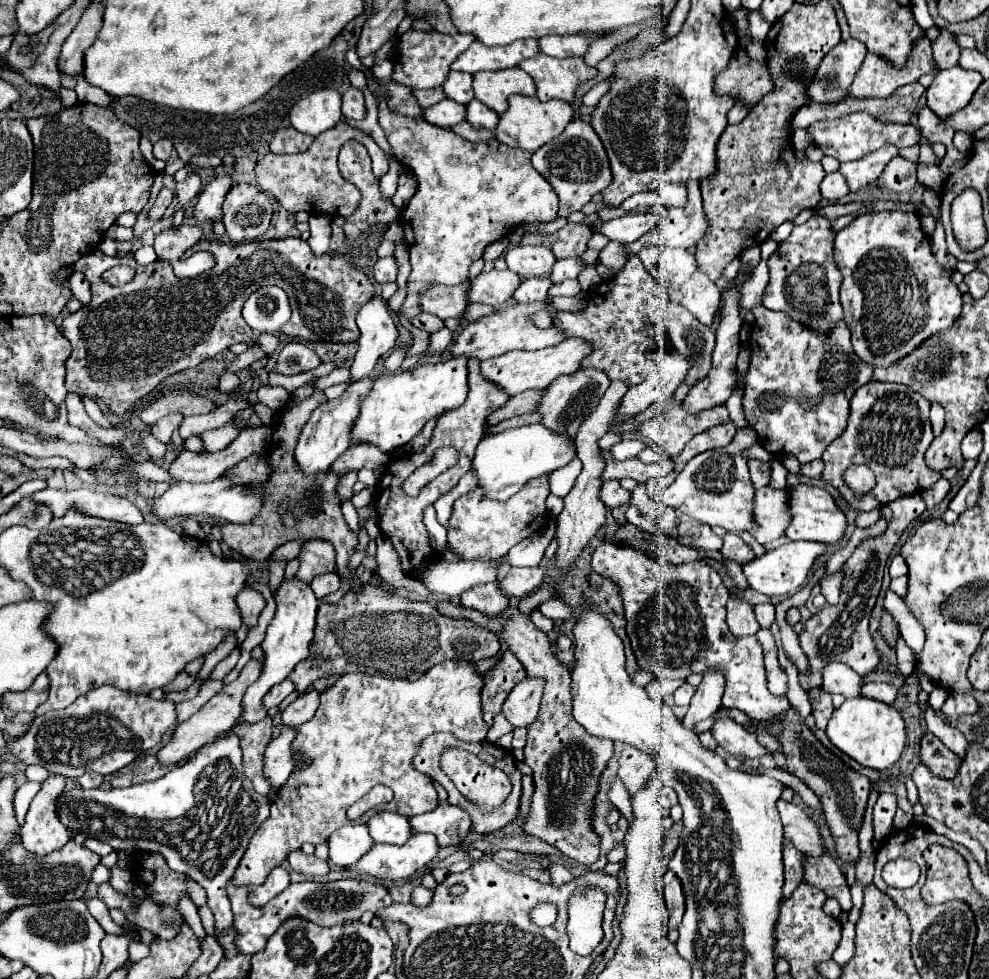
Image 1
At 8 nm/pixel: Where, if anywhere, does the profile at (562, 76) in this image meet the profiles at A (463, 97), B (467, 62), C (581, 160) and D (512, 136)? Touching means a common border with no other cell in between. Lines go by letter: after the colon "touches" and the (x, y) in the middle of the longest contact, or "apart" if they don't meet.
A: apart
B: touches (527, 58)
C: apart
D: touches (555, 98)

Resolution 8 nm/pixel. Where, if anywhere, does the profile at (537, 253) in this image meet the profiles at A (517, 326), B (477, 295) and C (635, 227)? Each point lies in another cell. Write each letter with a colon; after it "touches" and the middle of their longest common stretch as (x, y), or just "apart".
A: apart
B: touches (515, 273)
C: apart

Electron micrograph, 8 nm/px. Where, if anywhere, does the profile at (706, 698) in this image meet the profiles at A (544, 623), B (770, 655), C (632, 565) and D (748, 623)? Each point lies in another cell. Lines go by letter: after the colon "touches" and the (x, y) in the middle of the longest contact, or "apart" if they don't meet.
A: apart
B: apart
C: touches (724, 683)
D: apart

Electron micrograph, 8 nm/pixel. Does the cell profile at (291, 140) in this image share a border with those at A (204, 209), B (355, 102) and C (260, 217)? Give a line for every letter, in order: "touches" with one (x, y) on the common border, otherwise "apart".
A: apart
B: apart
C: apart

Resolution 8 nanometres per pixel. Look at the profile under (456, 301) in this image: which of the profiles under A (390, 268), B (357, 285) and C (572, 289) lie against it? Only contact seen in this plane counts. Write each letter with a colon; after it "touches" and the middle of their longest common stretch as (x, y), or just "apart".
A: apart
B: apart
C: apart

